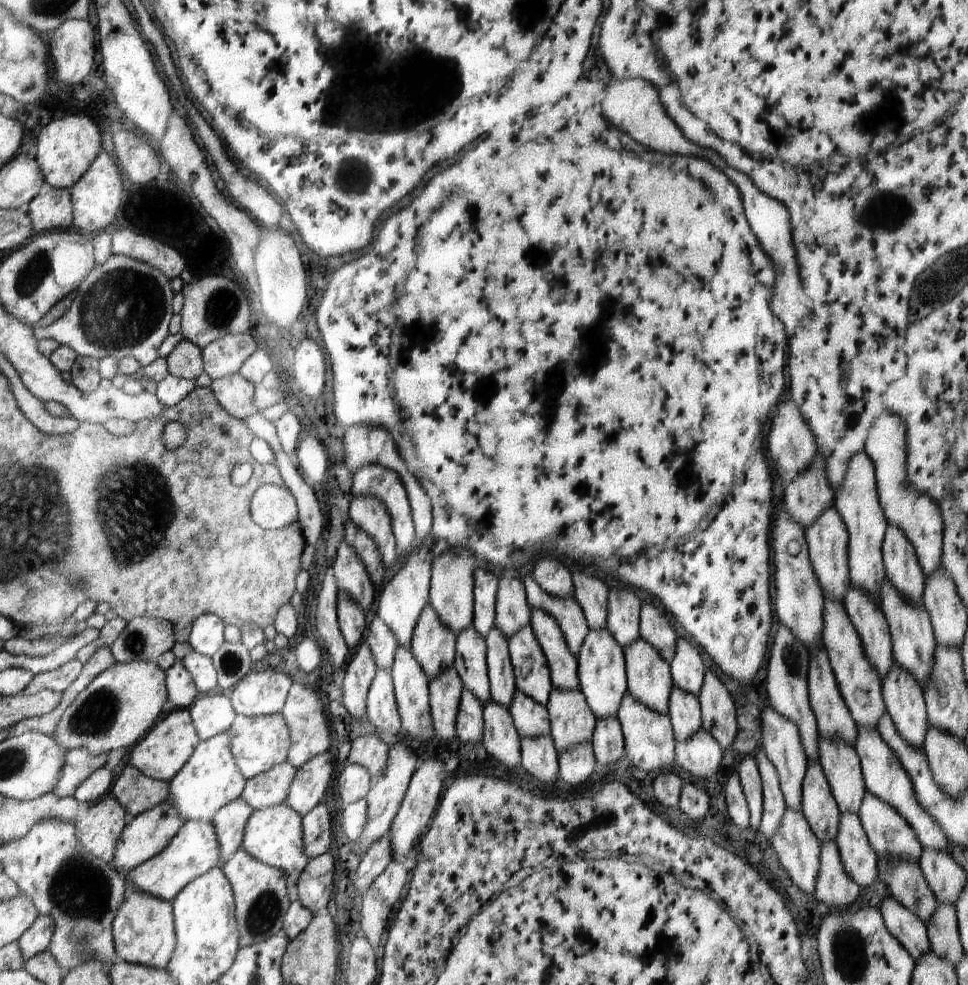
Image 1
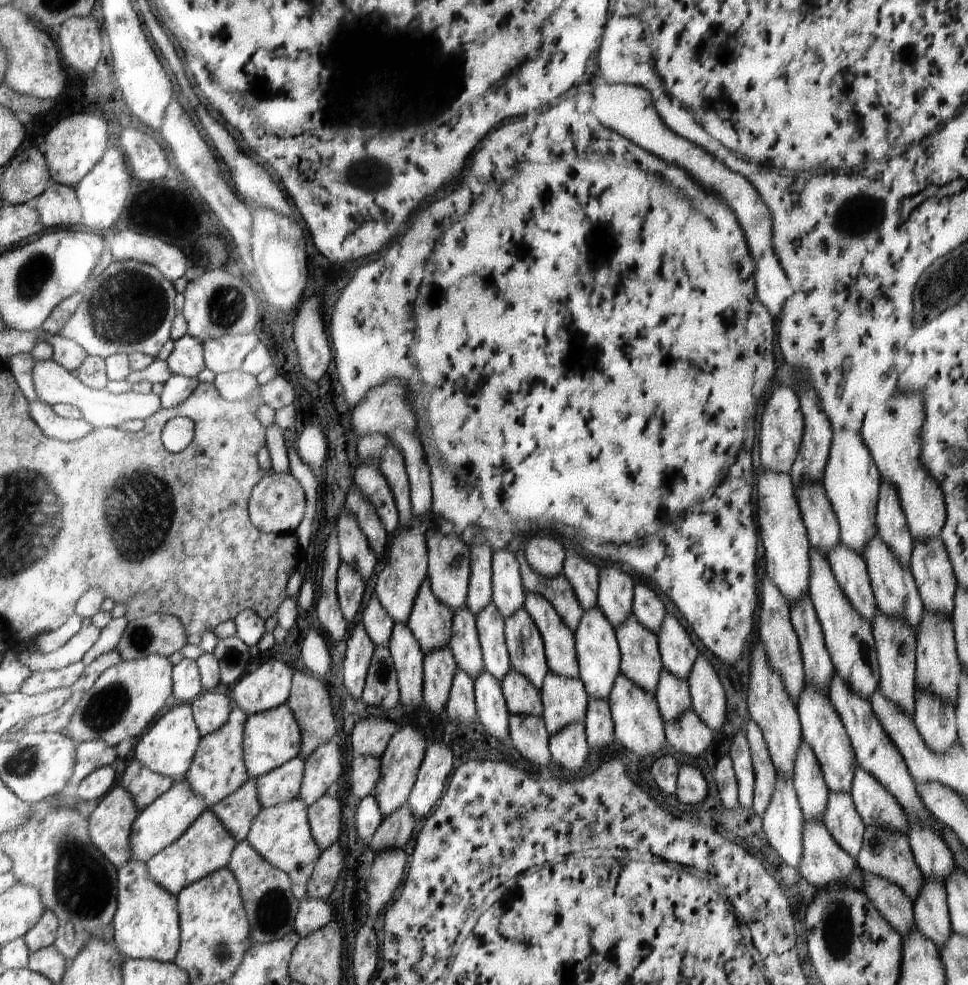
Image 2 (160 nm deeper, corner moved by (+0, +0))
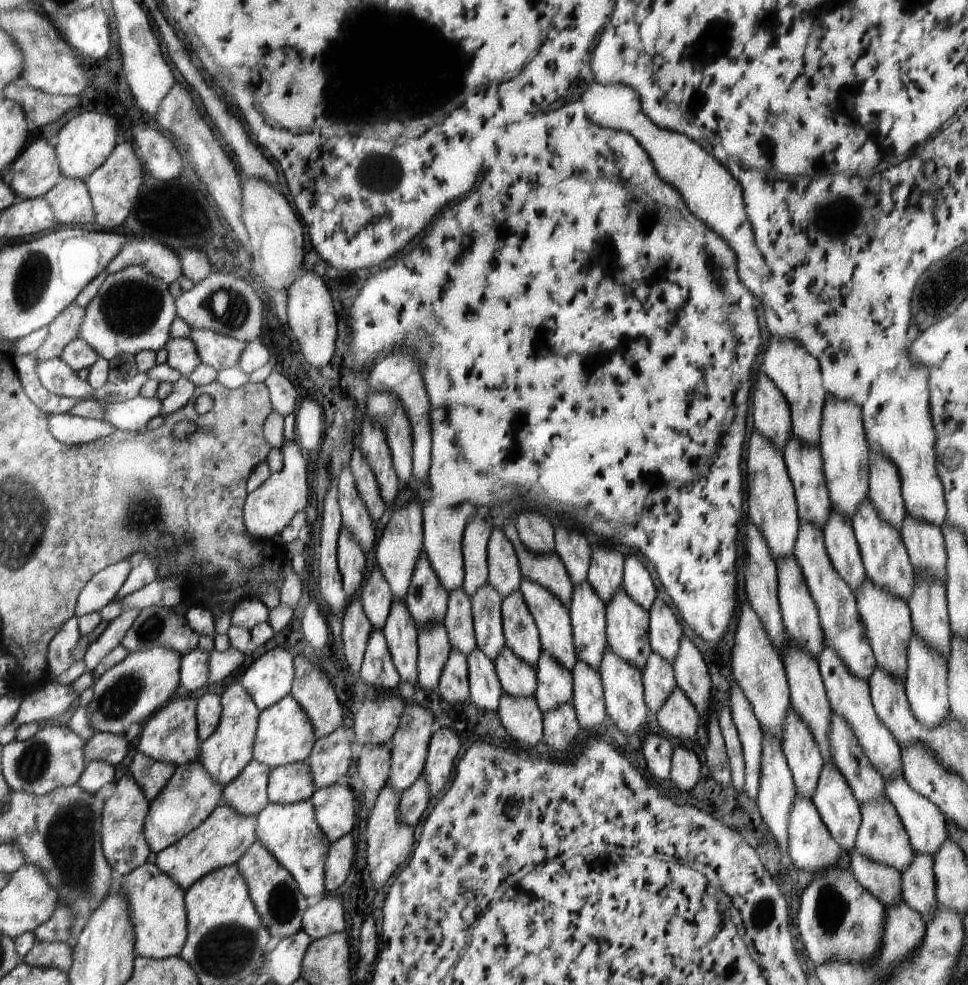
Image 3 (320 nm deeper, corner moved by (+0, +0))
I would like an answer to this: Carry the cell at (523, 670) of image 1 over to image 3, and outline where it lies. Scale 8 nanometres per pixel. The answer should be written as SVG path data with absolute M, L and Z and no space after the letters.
M519 589L503 598L501 615L505 646L535 668L542 652L539 632Z

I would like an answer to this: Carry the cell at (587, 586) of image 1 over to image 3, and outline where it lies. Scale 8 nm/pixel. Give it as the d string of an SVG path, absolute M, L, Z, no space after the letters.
M557 527L554 529L555 550L563 560L574 585L586 581L591 557L591 547L586 537L577 530Z

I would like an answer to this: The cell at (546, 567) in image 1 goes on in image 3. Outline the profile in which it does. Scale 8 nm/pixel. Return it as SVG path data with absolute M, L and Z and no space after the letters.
M520 509L515 521L519 539L531 553L536 555L552 553L555 550L554 528L548 517L537 511Z

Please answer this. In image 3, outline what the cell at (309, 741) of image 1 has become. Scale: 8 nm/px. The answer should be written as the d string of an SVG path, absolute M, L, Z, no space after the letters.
M304 655L294 657L297 667L297 678L294 681L294 694L312 719L316 738L328 737L342 724L342 708L338 704L336 692L324 672L310 664Z

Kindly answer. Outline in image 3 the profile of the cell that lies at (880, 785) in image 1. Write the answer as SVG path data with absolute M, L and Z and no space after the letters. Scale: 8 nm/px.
M826 642L816 659L832 712L844 718L850 725L863 753L884 780L902 776L901 746L878 718L871 701L869 682L854 676L843 664L838 653L830 645L826 645Z

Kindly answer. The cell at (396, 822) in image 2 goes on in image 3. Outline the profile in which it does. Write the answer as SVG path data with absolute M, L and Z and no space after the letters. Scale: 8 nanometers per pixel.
M424 772L409 786L399 798L399 817L413 829L422 820L428 802L430 802L431 788L425 779Z

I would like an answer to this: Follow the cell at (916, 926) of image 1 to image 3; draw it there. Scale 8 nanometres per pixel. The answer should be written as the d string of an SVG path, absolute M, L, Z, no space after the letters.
M856 850L849 853L849 868L856 880L884 906L897 905L901 898L901 874L894 867L871 861Z

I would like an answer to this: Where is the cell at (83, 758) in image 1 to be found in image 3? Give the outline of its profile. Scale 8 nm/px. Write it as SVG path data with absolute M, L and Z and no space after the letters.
M98 731L87 740L84 752L85 764L93 760L101 760L116 766L126 758L128 742L125 735Z

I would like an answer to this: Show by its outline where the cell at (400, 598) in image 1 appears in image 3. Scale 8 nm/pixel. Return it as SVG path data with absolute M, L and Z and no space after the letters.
M420 493L414 501L410 501L400 509L393 510L376 546L376 562L384 578L388 581L394 601L404 601L410 586L414 565L423 551L422 495Z

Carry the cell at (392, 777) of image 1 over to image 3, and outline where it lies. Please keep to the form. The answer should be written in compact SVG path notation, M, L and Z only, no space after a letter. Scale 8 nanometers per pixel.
M410 704L403 710L398 728L394 731L390 740L391 771L388 780L390 785L399 794L402 794L423 772L429 742L432 734L434 716L426 706Z

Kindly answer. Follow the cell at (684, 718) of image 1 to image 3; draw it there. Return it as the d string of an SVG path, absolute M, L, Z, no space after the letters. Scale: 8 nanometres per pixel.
M650 651L645 667L641 670L644 700L649 712L658 712L670 692L677 685L673 666L657 652Z

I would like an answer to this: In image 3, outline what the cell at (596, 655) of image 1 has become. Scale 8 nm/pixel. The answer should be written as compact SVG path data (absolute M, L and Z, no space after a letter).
M587 580L573 584L569 615L577 658L598 670L602 653L608 647L605 635L605 602Z

